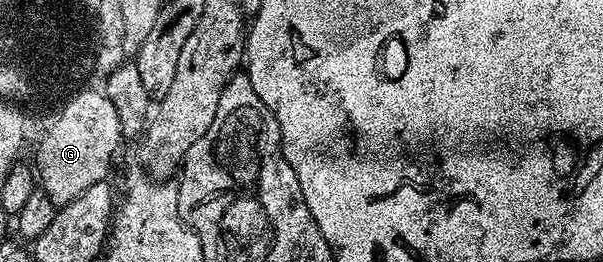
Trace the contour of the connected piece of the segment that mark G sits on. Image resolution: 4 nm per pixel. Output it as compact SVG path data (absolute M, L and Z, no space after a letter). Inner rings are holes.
M101 90L82 91L74 95L62 107L62 112L50 123L50 128L38 143L38 163L36 179L55 205L62 208L92 185L103 182L110 171L110 162L118 151L118 143L123 140L120 117L114 102Z

